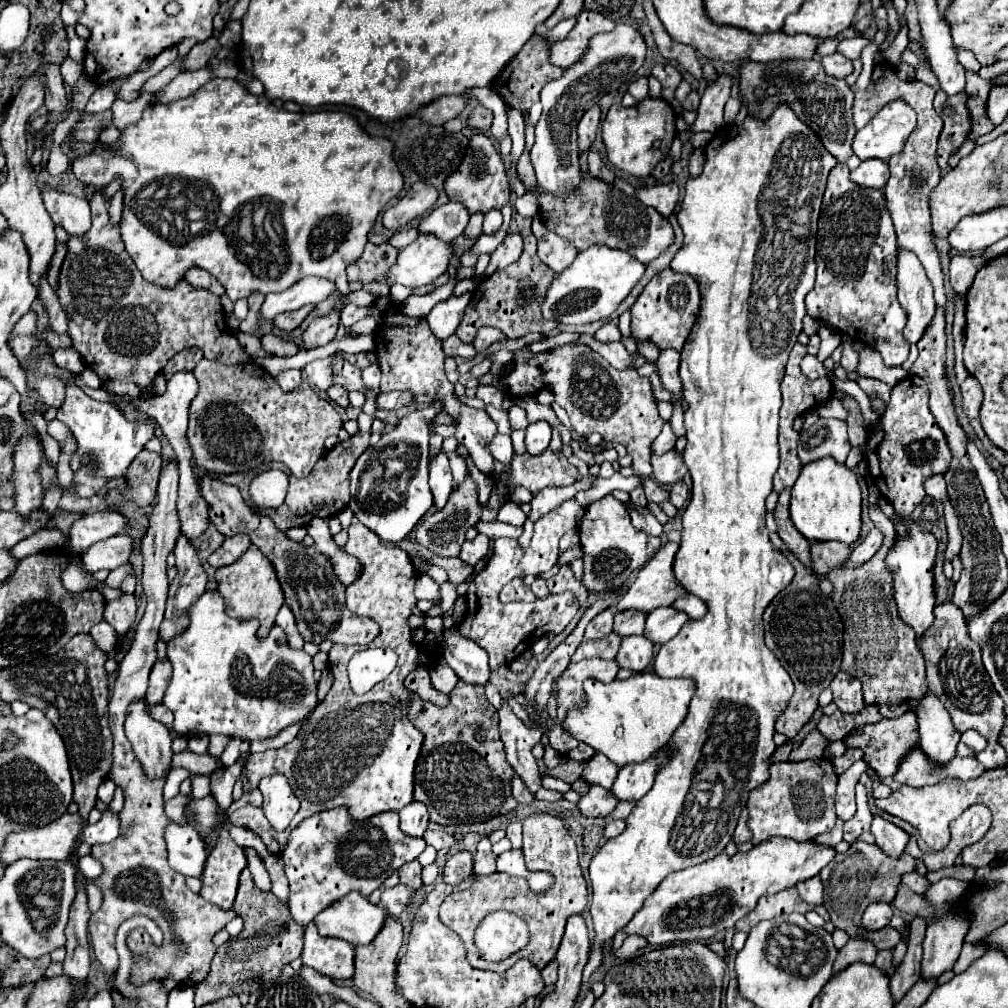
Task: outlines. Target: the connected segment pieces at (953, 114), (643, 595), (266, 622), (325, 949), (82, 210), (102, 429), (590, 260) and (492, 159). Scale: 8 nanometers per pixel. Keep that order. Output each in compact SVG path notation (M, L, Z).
M943 91L935 93L935 111L943 119L943 131L939 137L937 163L943 171L949 171L951 155L967 141L971 131L971 115L967 113L967 93L961 91L947 97Z
M665 543L653 559L639 571L635 583L629 591L619 599L619 611L637 609L637 611L653 611L663 605L673 605L677 597L687 597L687 591L675 581L673 575L673 559L679 549L679 543Z
M253 545L231 565L227 567L219 567L217 575L215 575L217 583L219 583L219 593L225 599L225 611L229 617L235 619L247 619L247 617L257 617L261 621L259 627L259 637L267 637L271 627L275 625L275 615L279 613L281 605L285 603L283 597L283 589L279 585L279 579L275 577L275 569L271 569L271 561L265 561L263 553L259 553L259 549L255 549Z
M315 923L305 927L305 945L301 953L303 965L313 967L325 977L347 981L353 977L353 955L355 949L351 943L335 937L321 937Z
M43 185L41 197L53 223L63 225L71 235L83 235L91 227L91 213L87 199L63 193L51 185Z
M79 387L67 389L67 397L57 411L57 419L63 421L71 429L79 445L75 457L71 459L71 469L77 471L81 467L81 457L87 453L93 453L97 457L97 463L93 463L93 467L97 469L95 473L103 475L109 481L125 477L129 463L135 459L135 453L139 453L143 445L151 437L155 437L155 429L157 429L155 419L131 421L113 403L99 403L87 397Z
M591 245L589 249L581 251L575 261L551 283L541 305L543 317L553 319L557 323L573 325L593 323L597 319L609 317L643 275L645 265L635 261L635 257L631 257L627 251L611 249L607 245Z
M473 135L465 161L461 163L461 167L445 181L445 193L449 195L451 201L461 201L465 203L465 207L475 213L475 211L483 211L487 213L491 207L501 207L509 197L511 197L511 187L505 175L505 165L501 155L497 153L497 149L493 147L491 139L487 135Z

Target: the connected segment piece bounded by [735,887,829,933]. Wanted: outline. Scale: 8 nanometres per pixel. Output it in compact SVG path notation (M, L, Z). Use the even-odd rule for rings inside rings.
M795 887L783 889L783 891L775 893L775 895L763 897L763 899L757 903L757 907L755 907L747 917L743 917L743 919L739 919L739 921L735 923L735 929L747 933L747 931L751 931L751 929L753 929L759 921L763 921L763 919L773 919L773 917L789 915L789 913L793 913L793 911L797 911L797 913L807 913L809 909L817 911L823 919L829 919L829 915L827 915L827 911L825 911L823 905L807 905L805 901L799 899Z

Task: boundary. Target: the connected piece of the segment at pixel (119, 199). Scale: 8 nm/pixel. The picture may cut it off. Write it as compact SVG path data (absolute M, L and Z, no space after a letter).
M119 189L113 199L111 199L111 207L109 207L109 215L111 219L117 223L121 219L121 211L123 211L123 189Z

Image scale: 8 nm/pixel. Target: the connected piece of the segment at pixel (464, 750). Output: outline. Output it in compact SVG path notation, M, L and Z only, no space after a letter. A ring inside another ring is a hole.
M463 681L449 693L451 701L447 707L435 707L429 701L421 701L417 695L411 697L409 719L417 729L423 731L425 743L415 767L415 799L423 801L429 809L429 819L441 825L469 825L469 823L483 823L497 813L509 813L517 807L515 797L511 795L511 777L513 769L505 759L503 741L499 732L499 716L497 709L487 701L481 685L467 685ZM483 729L485 739L475 741L473 731Z

